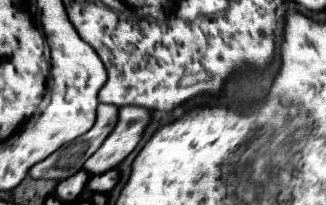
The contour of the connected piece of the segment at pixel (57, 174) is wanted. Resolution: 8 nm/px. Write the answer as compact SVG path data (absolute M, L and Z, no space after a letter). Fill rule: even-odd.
M100 104L96 124L84 136L76 138L72 144L56 150L46 160L32 166L28 174L32 178L52 178L52 180L66 180L74 176L78 170L82 170L86 158L90 158L98 150L98 146L102 146L110 130L114 130L116 122L118 108L110 104Z

